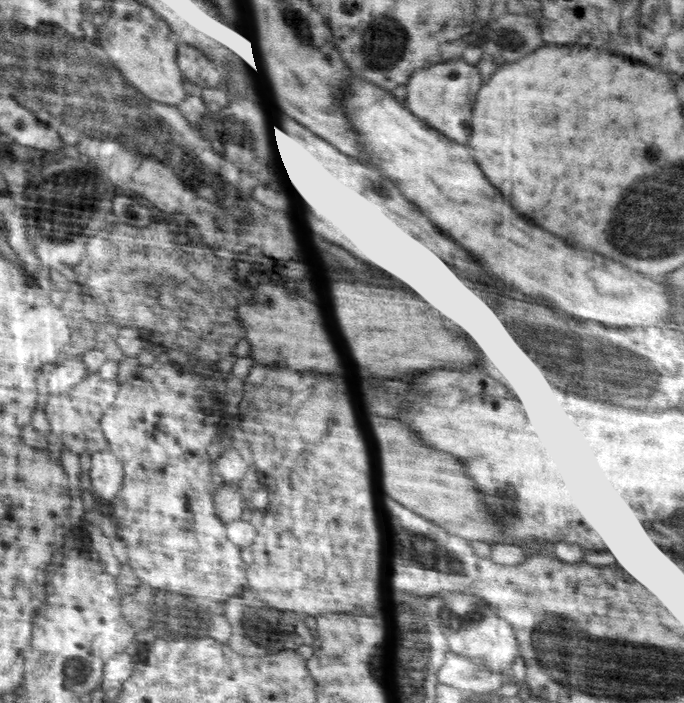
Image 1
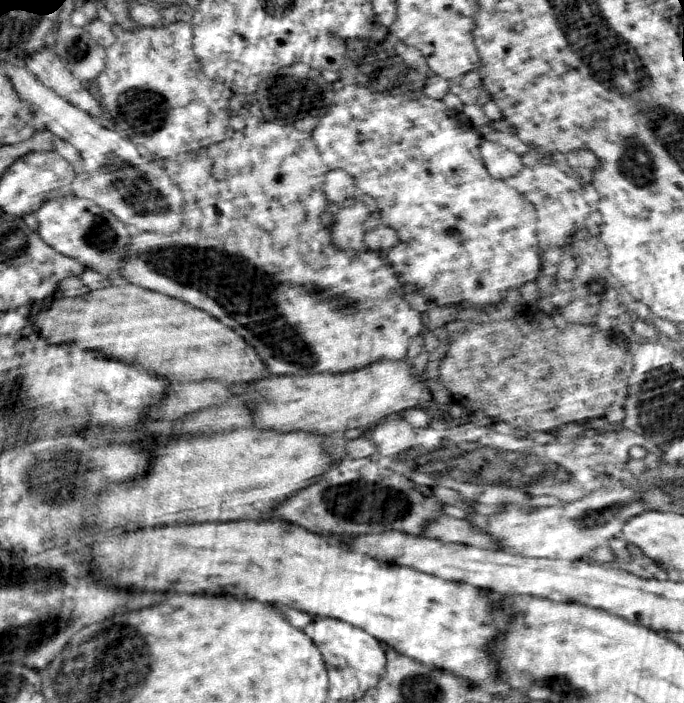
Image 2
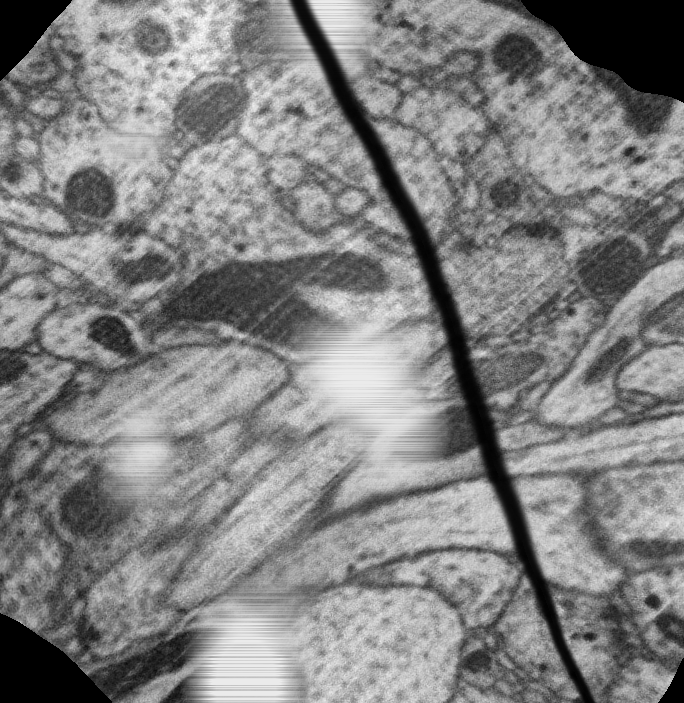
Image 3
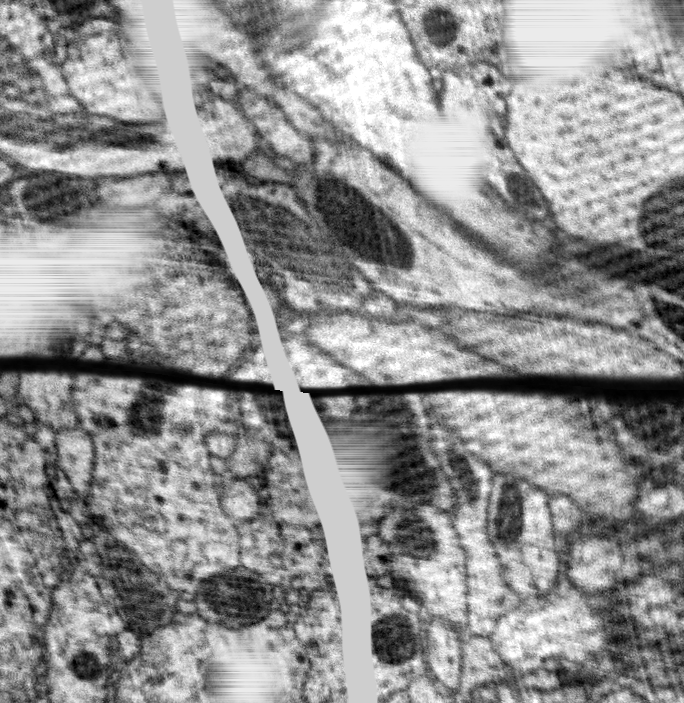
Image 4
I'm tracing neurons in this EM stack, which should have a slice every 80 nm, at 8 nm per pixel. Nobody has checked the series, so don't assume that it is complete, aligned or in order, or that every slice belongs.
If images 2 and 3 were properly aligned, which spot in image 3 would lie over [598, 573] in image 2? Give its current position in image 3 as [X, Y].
[616, 428]

